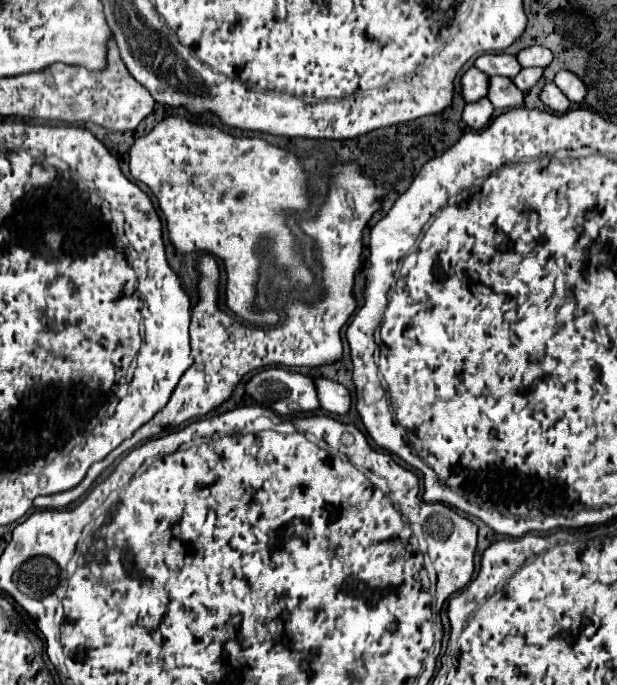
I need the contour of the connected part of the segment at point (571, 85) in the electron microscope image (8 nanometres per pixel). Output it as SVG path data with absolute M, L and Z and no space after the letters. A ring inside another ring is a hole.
M562 70L554 76L554 84L564 92L564 96L570 102L582 102L582 98L586 96L586 86L582 84L582 80L578 76L574 76L568 70Z

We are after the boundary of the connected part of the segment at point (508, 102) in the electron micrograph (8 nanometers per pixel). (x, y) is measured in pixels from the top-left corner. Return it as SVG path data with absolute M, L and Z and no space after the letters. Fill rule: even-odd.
M490 76L490 88L486 98L494 108L518 108L524 102L524 94L512 84L510 78Z

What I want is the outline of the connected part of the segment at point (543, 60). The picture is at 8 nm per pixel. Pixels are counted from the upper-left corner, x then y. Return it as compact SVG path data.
M530 46L530 48L524 48L516 54L516 60L520 62L522 68L528 68L528 66L548 66L552 62L552 52L544 46Z

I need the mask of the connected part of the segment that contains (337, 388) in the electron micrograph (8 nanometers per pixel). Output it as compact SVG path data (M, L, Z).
M314 378L316 392L318 392L318 402L320 408L332 414L346 414L350 408L350 392L334 380L328 378Z

